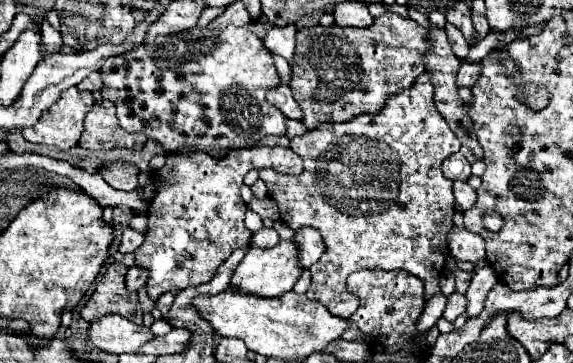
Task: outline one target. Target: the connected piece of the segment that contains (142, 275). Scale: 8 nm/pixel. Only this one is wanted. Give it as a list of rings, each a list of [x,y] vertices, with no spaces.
[[[131,266],[129,272],[127,272],[127,288],[131,292],[137,292],[139,288],[143,288],[147,284],[147,278],[149,278],[149,272],[141,266]]]

